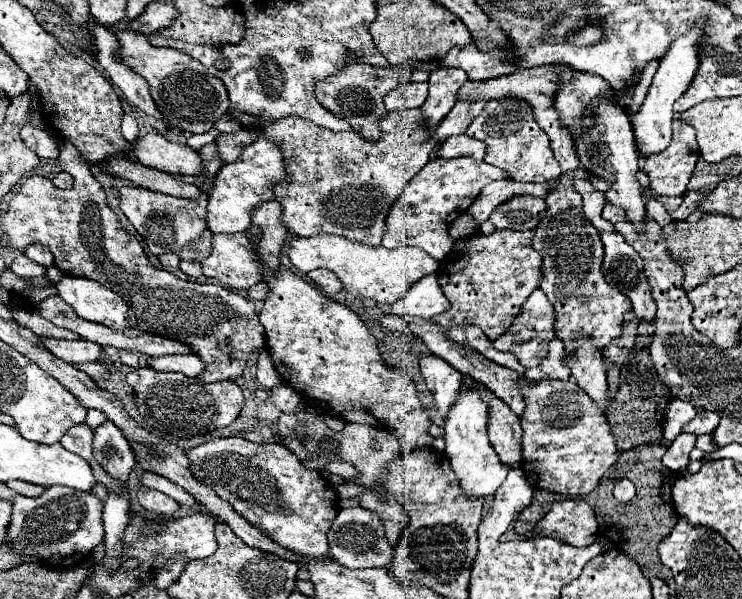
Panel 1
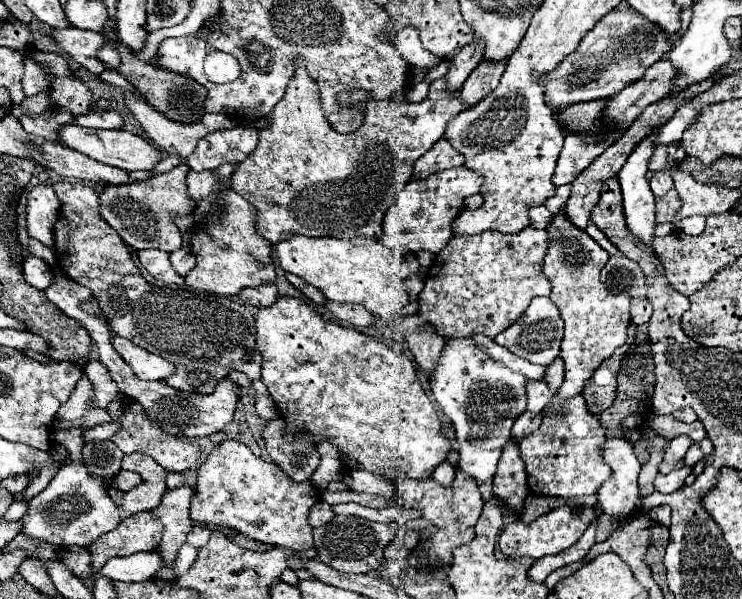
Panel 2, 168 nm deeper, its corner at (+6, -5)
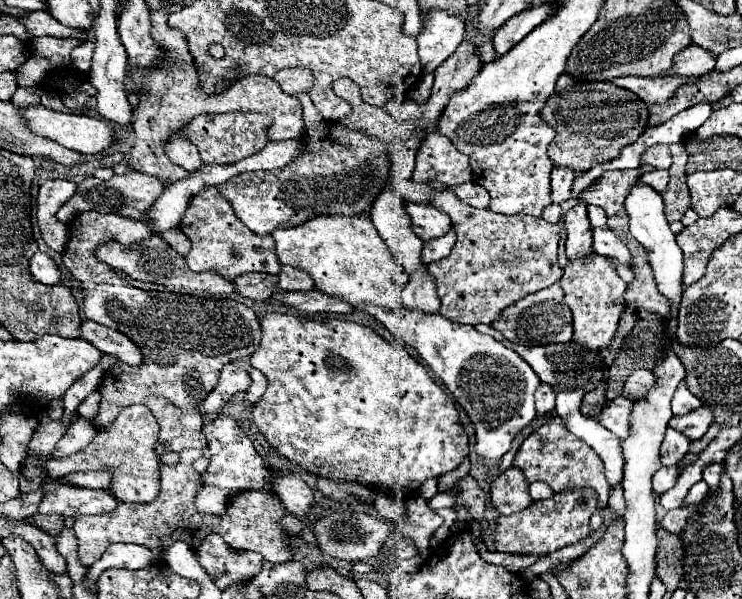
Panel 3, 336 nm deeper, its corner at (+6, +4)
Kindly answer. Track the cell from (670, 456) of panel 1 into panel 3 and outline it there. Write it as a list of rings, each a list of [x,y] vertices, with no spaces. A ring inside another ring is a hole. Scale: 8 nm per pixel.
[[[668,428],[666,434],[664,434],[662,450],[660,450],[662,464],[664,466],[676,466],[682,460],[682,456],[686,454],[688,446],[690,446],[690,440],[686,436],[676,432],[674,428]]]

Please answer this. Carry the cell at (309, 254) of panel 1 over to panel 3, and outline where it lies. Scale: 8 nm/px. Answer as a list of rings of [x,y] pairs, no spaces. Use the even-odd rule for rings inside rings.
[[[320,214],[294,228],[278,228],[272,232],[272,236],[276,240],[276,254],[280,262],[308,272],[314,280],[316,290],[328,296],[338,296],[350,304],[378,304],[390,310],[400,306],[398,296],[402,288],[396,282],[392,282],[392,274],[402,272],[402,266],[392,260],[390,250],[386,248],[386,242],[378,236],[368,214],[356,214],[356,216]]]

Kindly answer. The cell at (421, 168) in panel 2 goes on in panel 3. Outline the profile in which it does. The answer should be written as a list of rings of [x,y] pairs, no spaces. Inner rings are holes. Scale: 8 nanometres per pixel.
[[[430,132],[418,150],[414,182],[440,182],[442,186],[458,186],[472,180],[470,158],[458,152],[452,142],[436,132]]]

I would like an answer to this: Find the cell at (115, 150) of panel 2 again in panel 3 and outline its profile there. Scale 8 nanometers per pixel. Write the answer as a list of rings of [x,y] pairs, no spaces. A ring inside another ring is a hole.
[[[44,106],[22,108],[22,110],[18,110],[18,114],[24,118],[24,122],[30,128],[30,132],[34,132],[36,136],[50,138],[50,140],[58,142],[60,146],[70,148],[74,152],[96,154],[96,152],[104,152],[106,148],[112,146],[112,128],[102,118],[90,118],[90,116],[76,116],[76,114],[54,112],[54,110],[48,110]]]

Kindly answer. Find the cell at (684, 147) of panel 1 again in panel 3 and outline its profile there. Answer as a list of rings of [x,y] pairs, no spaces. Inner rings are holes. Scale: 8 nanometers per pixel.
[[[652,170],[652,172],[644,172],[640,176],[640,182],[654,188],[656,192],[662,192],[668,184],[668,170]]]

